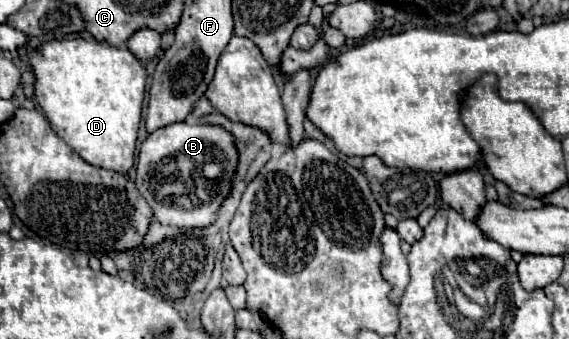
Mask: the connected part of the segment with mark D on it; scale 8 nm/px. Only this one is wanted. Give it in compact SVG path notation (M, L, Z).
M87 38L51 40L29 54L35 74L35 100L43 108L51 128L91 166L127 174L135 160L137 128L141 122L141 106L145 96L147 72L141 62L127 50L109 44L99 44Z

